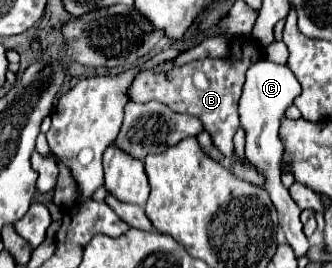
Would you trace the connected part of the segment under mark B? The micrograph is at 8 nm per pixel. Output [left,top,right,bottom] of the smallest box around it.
[127,37,265,187]

